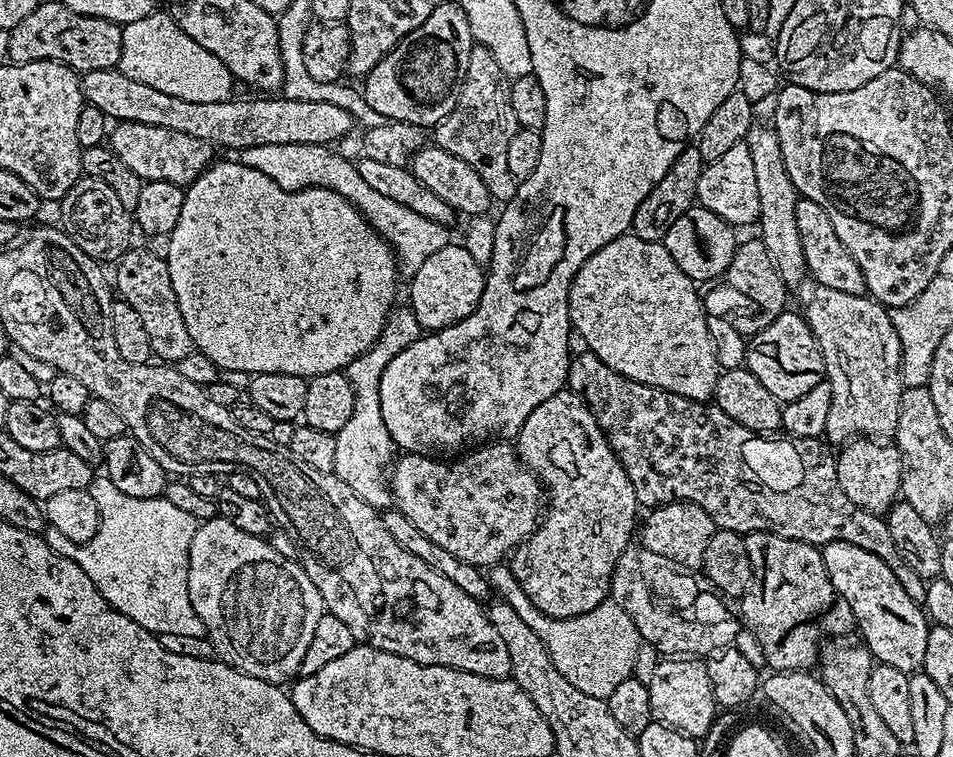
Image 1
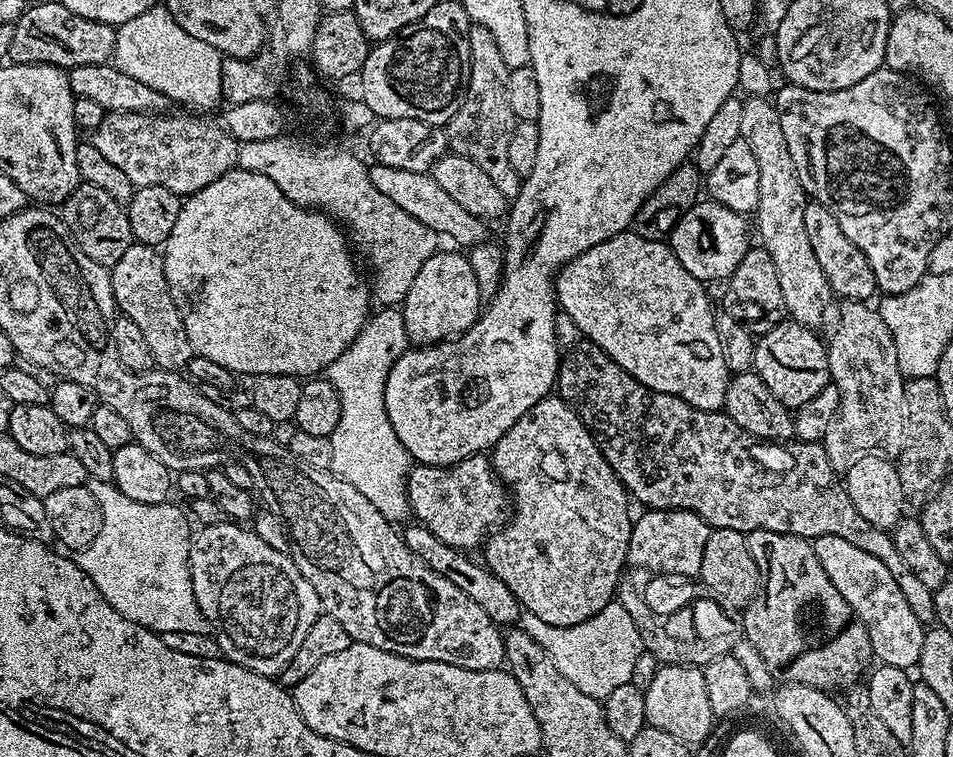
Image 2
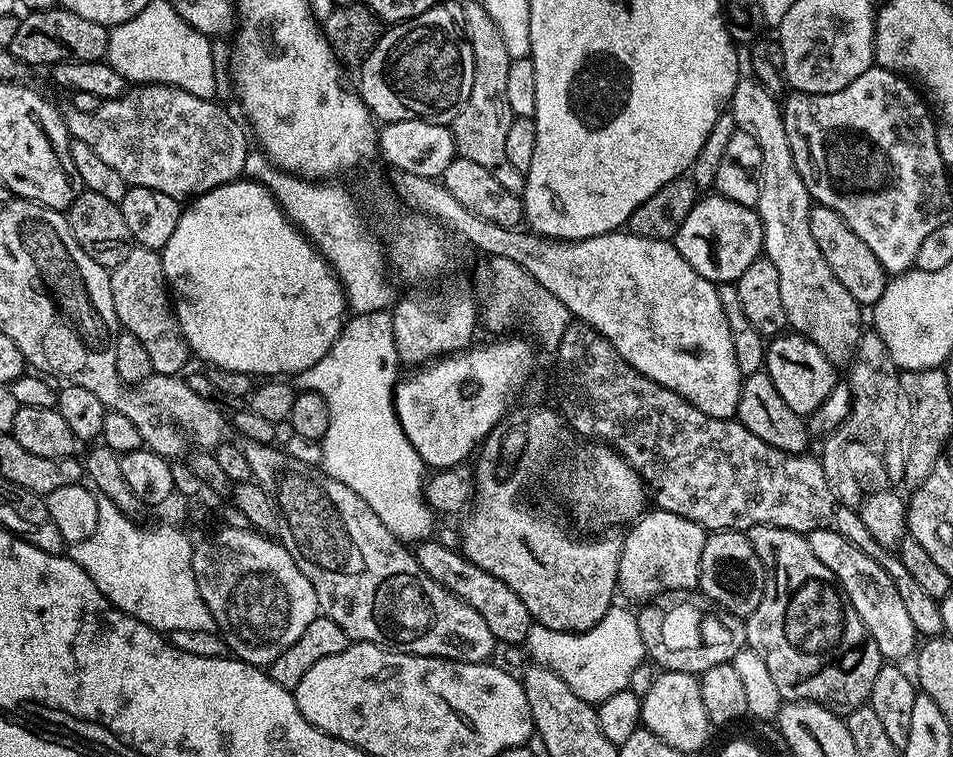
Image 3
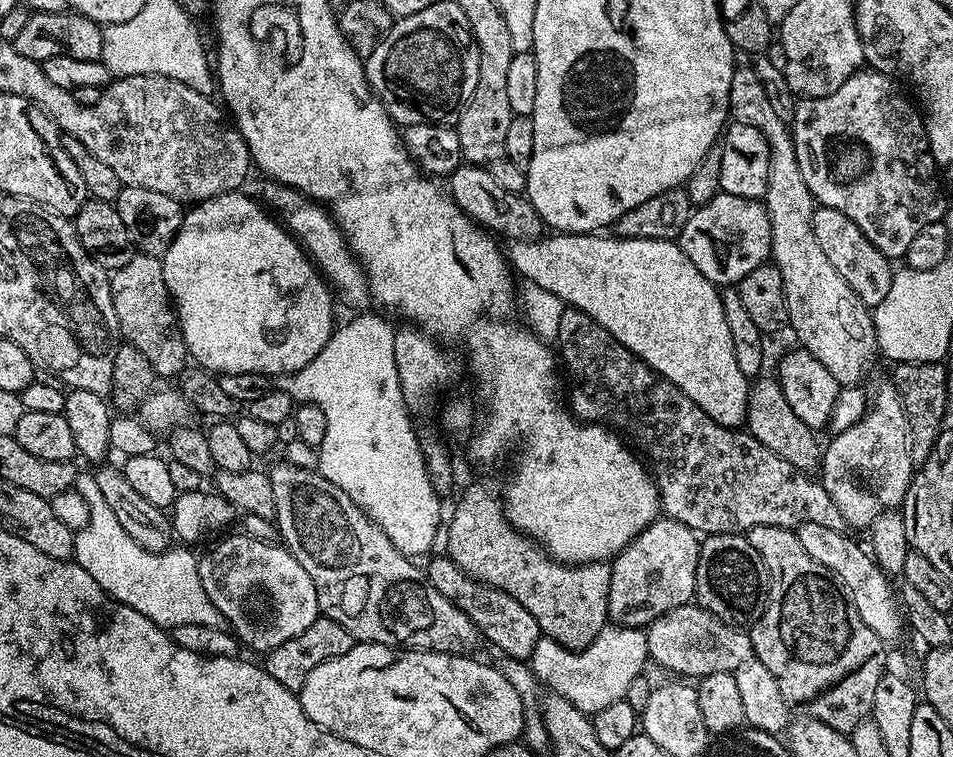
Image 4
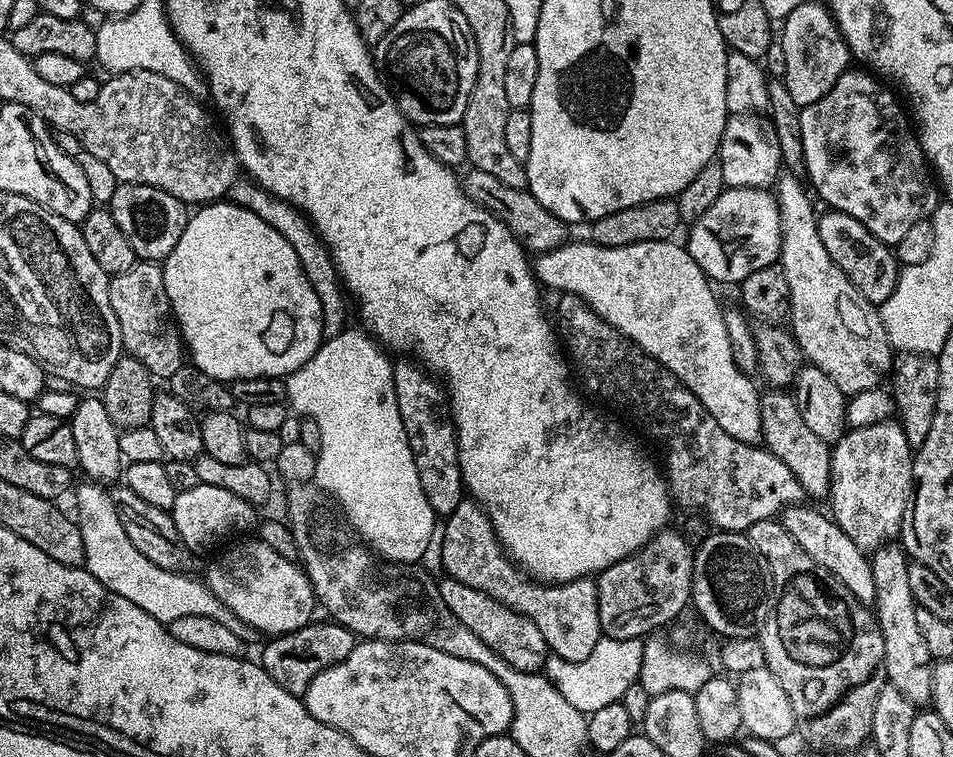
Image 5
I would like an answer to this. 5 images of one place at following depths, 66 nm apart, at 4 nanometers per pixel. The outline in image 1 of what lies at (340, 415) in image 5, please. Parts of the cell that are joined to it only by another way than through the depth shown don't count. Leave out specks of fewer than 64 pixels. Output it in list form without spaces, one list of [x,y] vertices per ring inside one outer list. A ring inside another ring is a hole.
[[[393,307],[388,313],[382,334],[378,334],[376,341],[362,355],[354,358],[354,362],[350,362],[346,369],[350,386],[354,386],[354,412],[350,414],[350,422],[346,422],[346,426],[342,426],[342,430],[335,433],[336,466],[340,479],[346,481],[369,506],[377,510],[387,509],[392,504],[389,485],[385,481],[383,484],[360,460],[376,460],[390,448],[386,422],[382,422],[382,402],[378,398],[382,370],[386,370],[386,366],[394,362],[398,353],[406,350],[406,346],[420,339],[421,335],[420,323],[418,318],[414,318],[411,308]]]

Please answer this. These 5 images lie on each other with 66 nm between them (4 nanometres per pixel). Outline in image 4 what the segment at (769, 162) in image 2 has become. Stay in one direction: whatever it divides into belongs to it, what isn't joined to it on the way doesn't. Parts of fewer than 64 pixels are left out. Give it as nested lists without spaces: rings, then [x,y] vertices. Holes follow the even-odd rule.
[[[738,66],[734,70],[734,78],[730,78],[728,110],[735,123],[749,124],[762,130],[770,148],[768,185],[762,203],[768,210],[772,227],[771,259],[782,274],[788,324],[800,339],[797,340],[799,347],[814,354],[814,358],[818,358],[818,362],[834,374],[841,386],[859,385],[872,364],[872,355],[875,357],[878,352],[872,314],[858,294],[846,286],[842,274],[830,266],[822,246],[818,246],[818,238],[814,238],[812,191],[806,186],[806,178],[802,178],[802,170],[798,170],[798,154],[794,150],[792,133],[786,122],[778,118],[770,107],[755,67]]]

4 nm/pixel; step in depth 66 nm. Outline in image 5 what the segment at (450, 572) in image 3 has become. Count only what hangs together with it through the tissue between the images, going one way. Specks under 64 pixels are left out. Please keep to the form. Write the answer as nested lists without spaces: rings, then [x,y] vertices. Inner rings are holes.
[[[451,578],[441,579],[440,600],[444,603],[444,608],[456,619],[455,623],[459,627],[470,630],[470,634],[482,638],[502,662],[506,662],[514,670],[523,672],[540,672],[544,667],[546,657],[549,655],[546,646],[546,638],[526,618],[526,614],[518,614],[518,610],[510,610],[510,606],[502,606],[490,594],[482,594],[482,590],[474,590],[474,586],[466,586],[466,582],[458,582]]]

